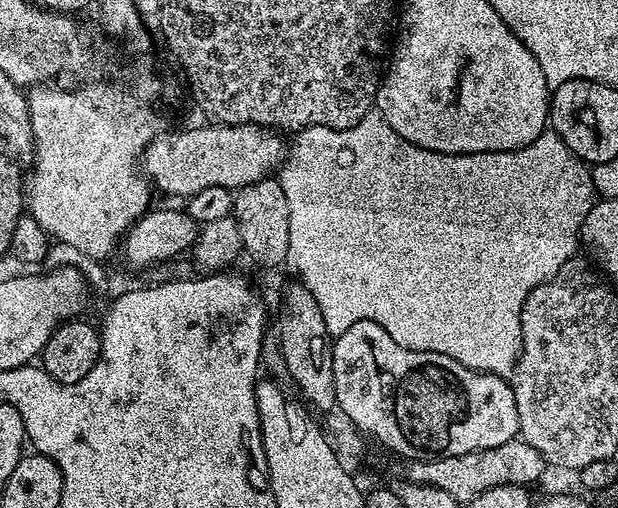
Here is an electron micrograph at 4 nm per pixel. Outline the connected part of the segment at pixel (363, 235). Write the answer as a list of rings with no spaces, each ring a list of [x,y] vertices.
[[[377,111],[369,112],[365,119],[358,121],[348,129],[330,129],[314,125],[300,129],[294,134],[285,160],[278,170],[277,180],[289,199],[289,251],[286,264],[295,268],[298,284],[307,288],[309,295],[321,307],[321,316],[325,318],[325,327],[332,338],[341,336],[353,323],[372,321],[385,331],[401,347],[409,351],[429,351],[437,355],[449,355],[465,367],[478,373],[492,373],[506,378],[515,370],[521,347],[521,307],[525,299],[541,283],[545,283],[567,261],[576,256],[575,248],[581,245],[579,232],[585,223],[585,215],[594,207],[597,200],[595,184],[591,178],[591,169],[554,131],[540,132],[533,143],[522,145],[513,151],[496,153],[434,153],[428,149],[409,143]]]

